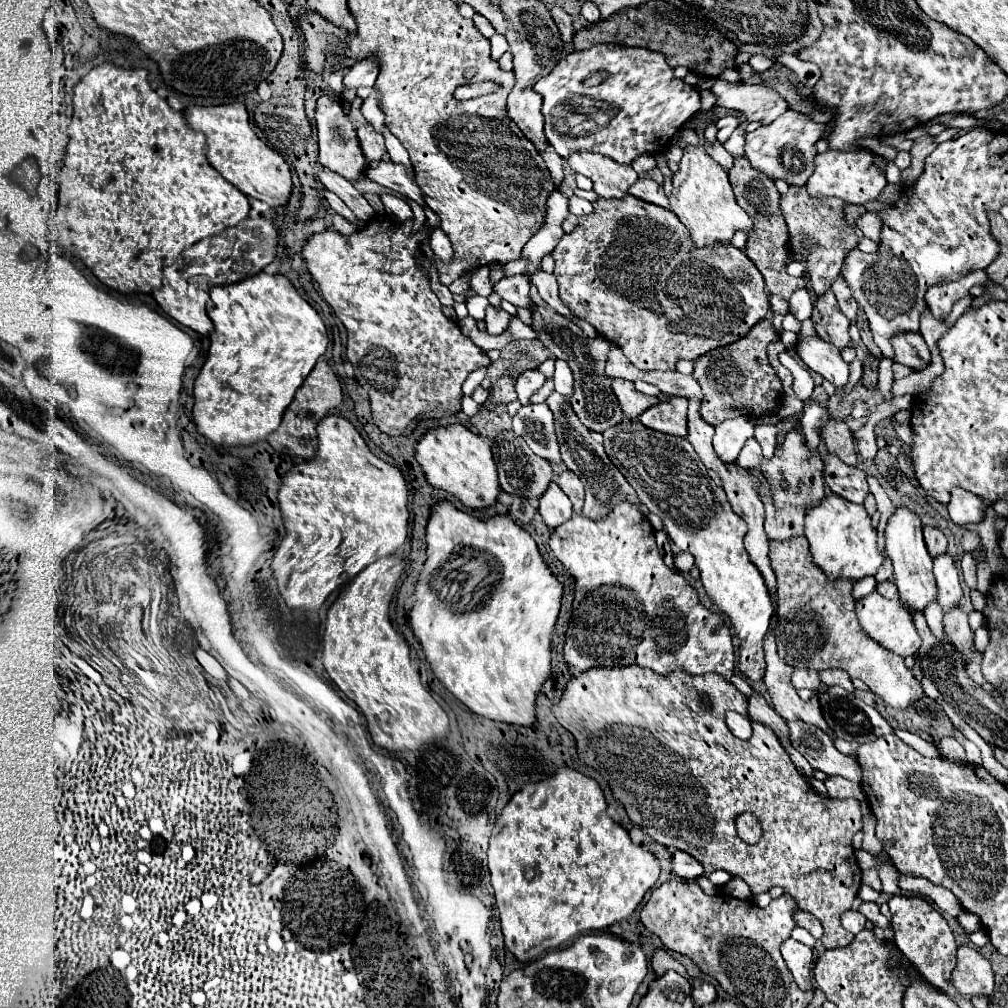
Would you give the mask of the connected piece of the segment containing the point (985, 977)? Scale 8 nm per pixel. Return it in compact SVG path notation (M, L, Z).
M960 945L958 947L958 963L952 971L952 985L958 989L960 995L994 995L994 973L990 963L972 947Z

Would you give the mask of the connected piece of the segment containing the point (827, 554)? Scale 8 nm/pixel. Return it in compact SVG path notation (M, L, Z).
M828 495L820 505L808 509L804 535L810 543L812 561L816 567L824 571L830 579L862 579L868 575L876 575L878 567L884 561L884 555L876 545L876 529L870 523L870 517L864 505L850 503L842 497Z

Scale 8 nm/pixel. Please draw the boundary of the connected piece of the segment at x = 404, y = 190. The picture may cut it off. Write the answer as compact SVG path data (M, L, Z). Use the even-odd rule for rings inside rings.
M380 161L376 167L370 165L370 169L366 171L366 177L376 181L382 187L388 187L388 189L392 189L392 191L416 201L422 207L426 205L422 189L418 187L418 183L414 179L414 171L404 167L404 165L396 165L392 161L388 161L388 163Z

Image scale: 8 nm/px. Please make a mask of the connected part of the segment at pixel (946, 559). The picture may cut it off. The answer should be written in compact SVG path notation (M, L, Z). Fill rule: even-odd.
M942 553L938 555L938 559L934 559L934 577L938 583L938 603L946 613L962 599L960 571L956 569L954 559L948 553Z

